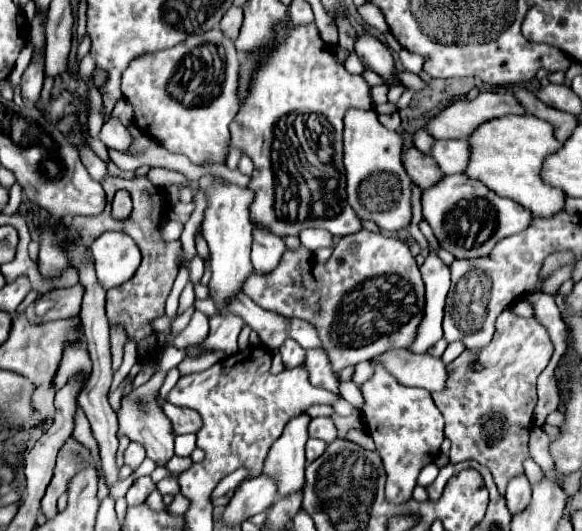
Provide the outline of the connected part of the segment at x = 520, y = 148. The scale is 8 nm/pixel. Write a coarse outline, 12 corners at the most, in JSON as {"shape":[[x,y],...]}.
{"shape":[[504,115],[470,135],[466,169],[534,217],[564,211],[542,181],[552,125]]}

